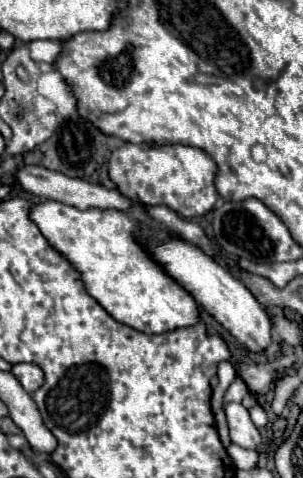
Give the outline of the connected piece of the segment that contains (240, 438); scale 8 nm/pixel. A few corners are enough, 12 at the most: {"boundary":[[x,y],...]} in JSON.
{"boundary":[[243,404],[225,406],[233,444],[257,450],[263,438]]}

